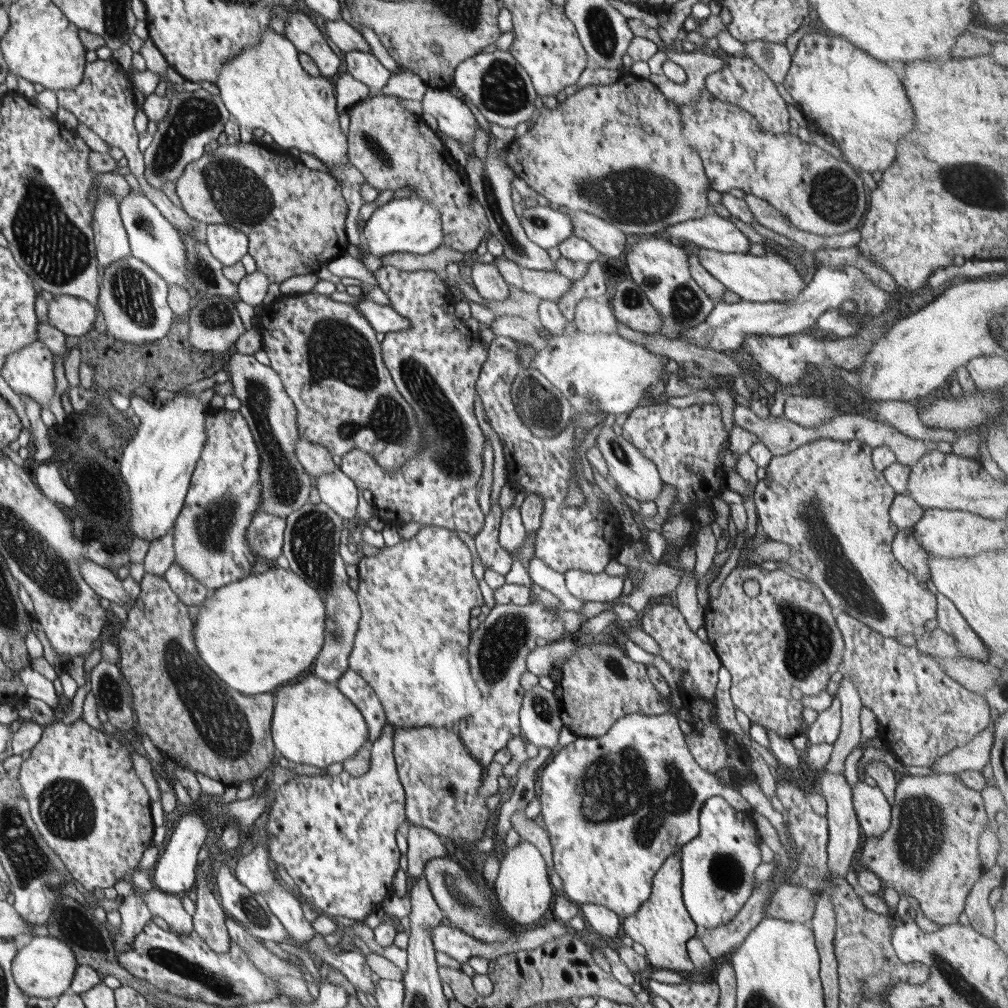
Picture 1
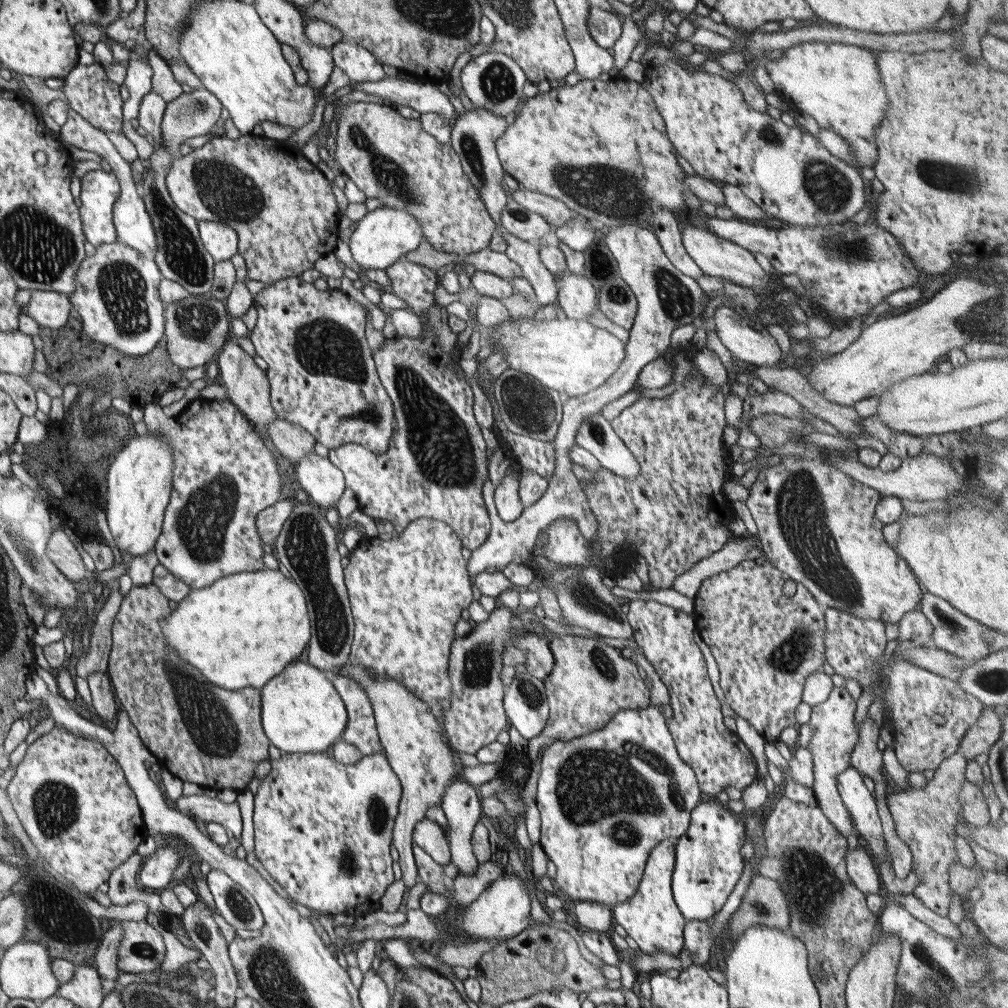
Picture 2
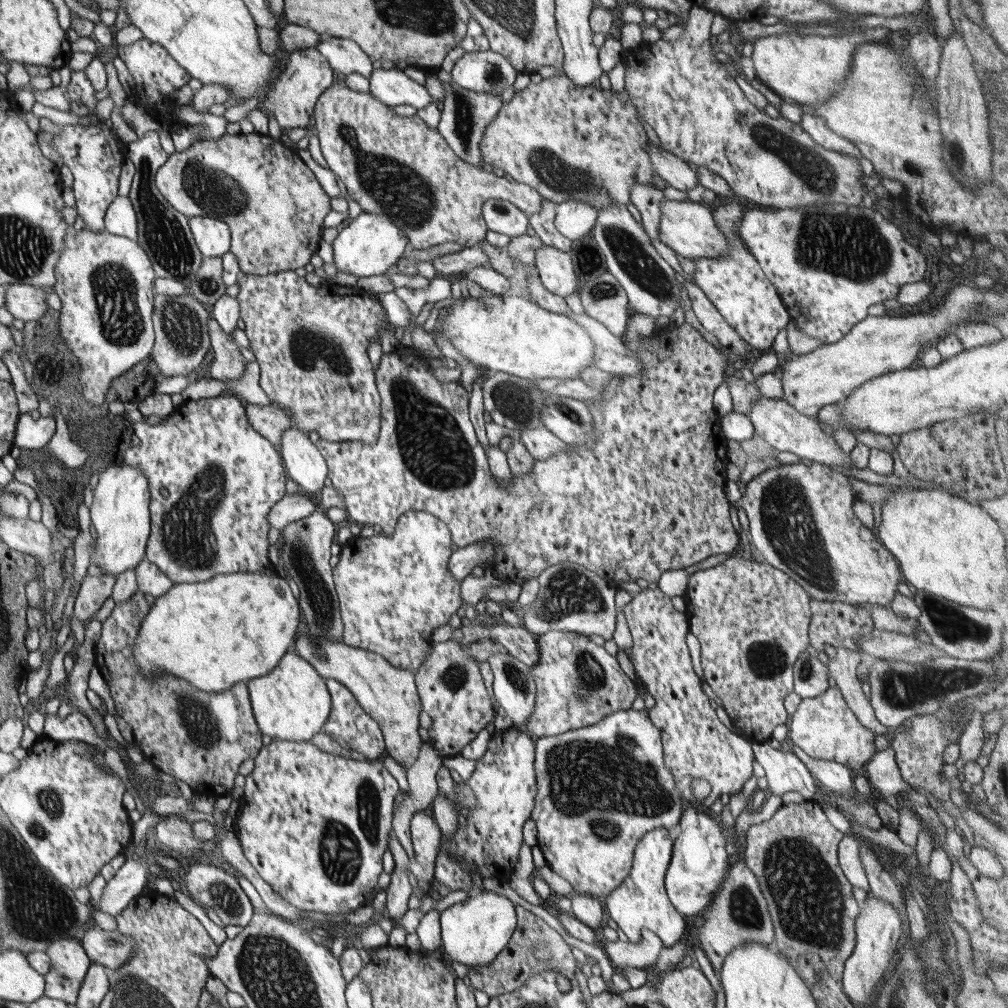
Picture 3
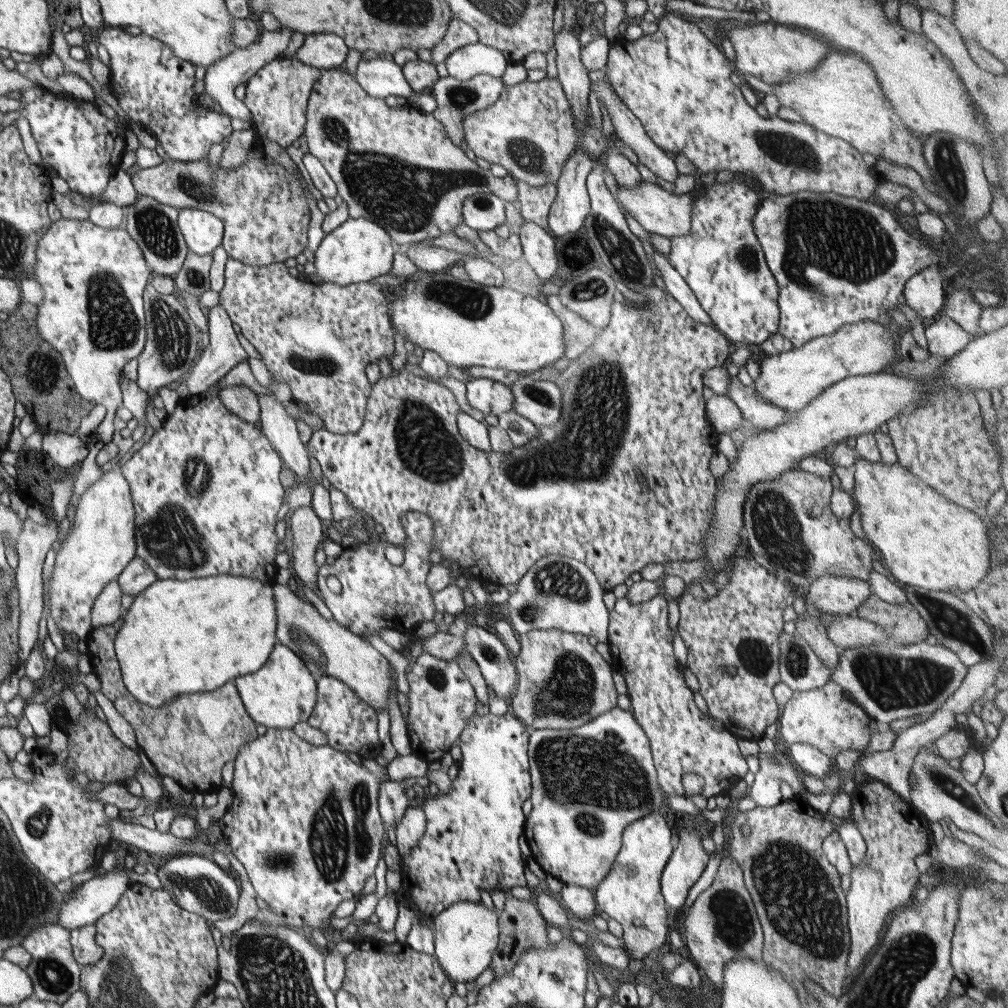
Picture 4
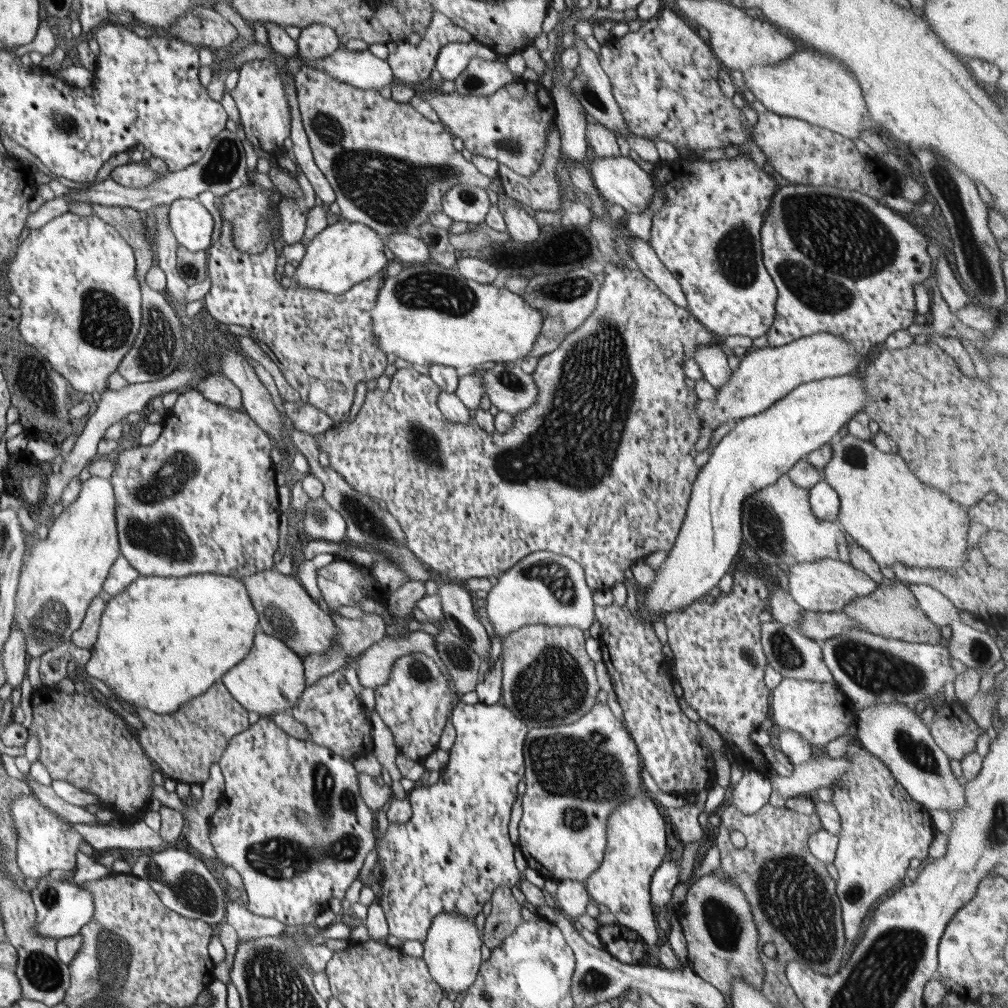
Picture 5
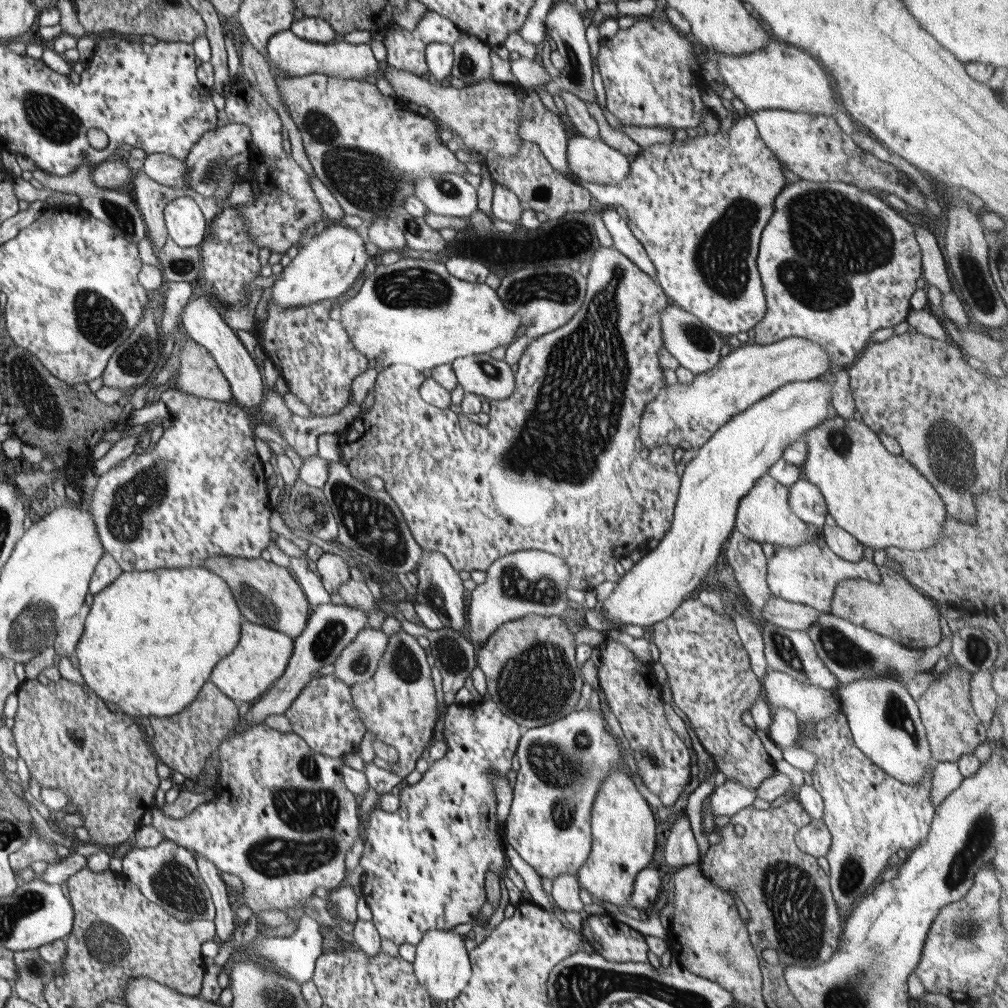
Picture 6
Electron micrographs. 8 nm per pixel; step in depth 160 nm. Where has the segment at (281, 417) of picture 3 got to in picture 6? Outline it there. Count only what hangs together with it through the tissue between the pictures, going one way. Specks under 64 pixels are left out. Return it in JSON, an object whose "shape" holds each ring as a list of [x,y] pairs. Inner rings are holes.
{"shape":[[[187,338],[179,352],[180,369],[171,379],[179,391],[203,399],[227,403],[233,397],[228,379],[218,368],[212,355],[198,343]]]}

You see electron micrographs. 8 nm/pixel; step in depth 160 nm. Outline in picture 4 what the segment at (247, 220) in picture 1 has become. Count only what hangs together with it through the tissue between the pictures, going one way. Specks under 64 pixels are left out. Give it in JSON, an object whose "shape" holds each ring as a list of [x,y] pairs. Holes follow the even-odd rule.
{"shape":[[[259,143],[248,151],[246,162],[235,169],[220,167],[214,172],[208,157],[196,162],[182,162],[164,159],[158,166],[133,168],[128,171],[138,195],[154,198],[161,204],[176,210],[194,208],[217,216],[224,225],[222,247],[234,260],[250,266],[268,266],[302,254],[308,244],[310,224],[310,202],[306,198],[308,184],[301,174],[292,174],[276,160],[267,155]]]}

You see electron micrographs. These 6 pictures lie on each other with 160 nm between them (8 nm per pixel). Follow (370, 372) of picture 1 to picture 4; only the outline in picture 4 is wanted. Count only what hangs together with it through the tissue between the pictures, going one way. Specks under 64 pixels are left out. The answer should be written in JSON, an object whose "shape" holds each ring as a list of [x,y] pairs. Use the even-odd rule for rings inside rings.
{"shape":[[[229,256],[229,261],[225,266],[225,283],[224,288],[220,291],[219,304],[224,310],[227,310],[230,320],[234,324],[238,324],[241,328],[241,333],[258,351],[260,360],[265,364],[269,370],[270,376],[277,382],[283,382],[289,386],[292,393],[293,400],[302,401],[307,404],[311,412],[315,412],[323,422],[323,428],[336,434],[354,434],[358,432],[364,424],[366,416],[368,397],[371,395],[373,385],[366,377],[366,366],[368,364],[376,363],[381,358],[388,358],[393,355],[395,351],[394,340],[395,330],[391,325],[390,305],[386,301],[382,293],[382,286],[377,282],[345,284],[340,286],[336,283],[324,283],[314,279],[300,280],[297,277],[290,275],[288,267],[282,262],[273,262],[268,266],[250,266],[238,260],[234,260]]]}

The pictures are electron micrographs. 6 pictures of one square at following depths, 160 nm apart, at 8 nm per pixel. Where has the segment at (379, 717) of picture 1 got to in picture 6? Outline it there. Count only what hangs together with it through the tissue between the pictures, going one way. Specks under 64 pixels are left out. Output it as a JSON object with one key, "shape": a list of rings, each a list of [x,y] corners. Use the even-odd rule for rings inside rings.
{"shape":[[[334,673],[316,677],[310,681],[284,715],[292,723],[293,732],[299,734],[314,752],[336,758],[358,752],[359,744],[368,731],[355,707],[350,686],[340,682]]]}

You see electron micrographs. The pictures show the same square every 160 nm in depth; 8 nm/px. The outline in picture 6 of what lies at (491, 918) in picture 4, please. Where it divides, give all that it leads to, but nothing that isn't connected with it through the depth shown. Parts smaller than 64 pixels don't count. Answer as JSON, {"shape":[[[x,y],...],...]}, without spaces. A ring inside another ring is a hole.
{"shape":[[[427,930],[416,945],[414,972],[424,990],[429,992],[434,1004],[442,1000],[454,1000],[471,979],[472,965],[462,935],[450,930]]]}

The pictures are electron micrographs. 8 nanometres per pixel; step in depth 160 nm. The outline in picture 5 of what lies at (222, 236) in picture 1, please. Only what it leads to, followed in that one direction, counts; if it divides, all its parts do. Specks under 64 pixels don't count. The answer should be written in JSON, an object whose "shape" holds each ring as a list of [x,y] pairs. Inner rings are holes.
{"shape":[[[197,198],[170,204],[168,220],[178,244],[190,252],[206,251],[212,245],[214,219]]]}

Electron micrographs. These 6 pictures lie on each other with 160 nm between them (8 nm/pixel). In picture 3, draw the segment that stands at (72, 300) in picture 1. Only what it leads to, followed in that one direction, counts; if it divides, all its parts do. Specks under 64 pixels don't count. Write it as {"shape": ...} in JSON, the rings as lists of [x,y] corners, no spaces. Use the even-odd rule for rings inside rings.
{"shape":[[[11,284],[6,291],[6,308],[14,318],[40,320],[48,310],[47,289],[28,284]]]}

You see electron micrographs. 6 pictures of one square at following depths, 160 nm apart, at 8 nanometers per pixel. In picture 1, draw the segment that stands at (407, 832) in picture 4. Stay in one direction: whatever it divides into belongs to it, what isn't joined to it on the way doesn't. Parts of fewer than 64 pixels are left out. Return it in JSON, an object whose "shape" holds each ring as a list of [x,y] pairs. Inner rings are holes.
{"shape":[[[409,824],[407,837],[409,881],[412,882],[423,875],[425,864],[432,859],[445,858],[450,847],[442,843],[440,835],[424,826]]]}

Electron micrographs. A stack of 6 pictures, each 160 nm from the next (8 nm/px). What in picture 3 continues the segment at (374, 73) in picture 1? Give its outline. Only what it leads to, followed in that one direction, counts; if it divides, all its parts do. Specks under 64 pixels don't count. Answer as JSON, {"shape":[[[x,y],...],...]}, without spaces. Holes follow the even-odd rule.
{"shape":[[[323,37],[315,48],[325,56],[325,60],[337,76],[357,73],[370,79],[375,70],[376,64],[353,40]]]}

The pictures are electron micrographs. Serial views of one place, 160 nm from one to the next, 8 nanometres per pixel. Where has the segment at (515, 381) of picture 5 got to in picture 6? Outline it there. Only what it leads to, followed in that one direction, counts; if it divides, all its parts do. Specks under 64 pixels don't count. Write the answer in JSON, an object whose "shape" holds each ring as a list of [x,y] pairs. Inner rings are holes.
{"shape":[[[484,352],[457,358],[451,364],[458,382],[464,387],[465,392],[486,396],[488,400],[504,400],[510,398],[515,389],[515,373],[504,359],[498,360]]]}

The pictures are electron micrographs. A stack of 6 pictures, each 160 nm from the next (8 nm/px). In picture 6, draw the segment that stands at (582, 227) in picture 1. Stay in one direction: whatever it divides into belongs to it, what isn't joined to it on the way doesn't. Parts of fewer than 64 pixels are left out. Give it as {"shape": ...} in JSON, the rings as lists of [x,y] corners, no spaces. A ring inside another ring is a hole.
{"shape":[[[276,70],[272,71],[272,78],[276,82],[279,96],[282,98],[286,109],[291,114],[292,121],[296,124],[298,131],[300,131],[305,153],[308,160],[312,163],[313,172],[318,175],[318,178],[327,186],[327,189],[334,196],[334,199],[342,207],[345,214],[352,214],[362,218],[365,224],[374,222],[377,218],[393,219],[397,214],[405,212],[404,201],[408,197],[414,197],[415,182],[421,176],[429,176],[430,174],[458,174],[462,175],[467,172],[466,163],[462,163],[456,159],[454,152],[448,149],[448,146],[442,142],[440,138],[441,126],[435,120],[429,120],[428,117],[414,113],[405,106],[401,99],[397,97],[383,96],[376,85],[368,83],[366,80],[358,81],[357,79],[340,79],[334,76],[325,76],[324,74],[312,74],[300,77],[288,77],[282,79],[276,75]]]}

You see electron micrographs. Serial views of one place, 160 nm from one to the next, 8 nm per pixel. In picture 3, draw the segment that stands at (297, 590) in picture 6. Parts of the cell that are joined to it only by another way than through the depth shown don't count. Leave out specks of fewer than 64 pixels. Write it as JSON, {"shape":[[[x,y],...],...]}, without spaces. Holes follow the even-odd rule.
{"shape":[[[295,636],[292,650],[307,660],[326,679],[333,679],[346,686],[360,706],[376,721],[383,732],[386,754],[406,769],[417,760],[425,743],[418,733],[422,703],[416,690],[415,676],[405,668],[392,666],[383,656],[344,644],[342,640]]]}

